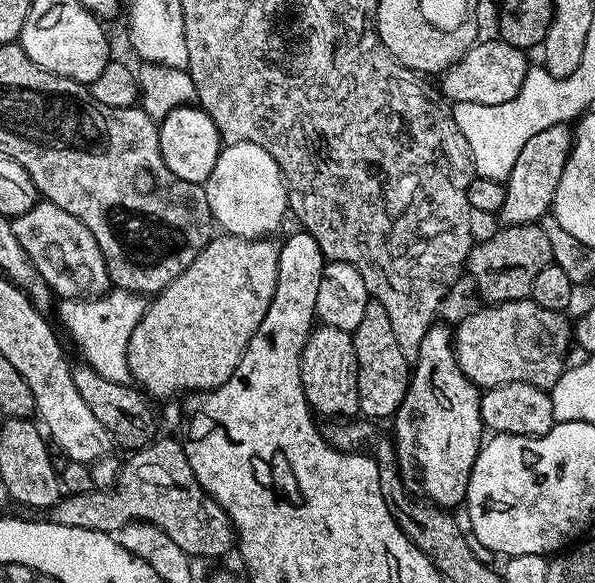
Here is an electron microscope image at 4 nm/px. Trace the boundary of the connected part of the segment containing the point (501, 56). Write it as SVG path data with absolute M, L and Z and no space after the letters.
M498 38L480 39L453 66L438 77L442 99L452 105L461 102L477 102L481 106L497 106L517 98L527 77L528 53L517 46L509 46Z

